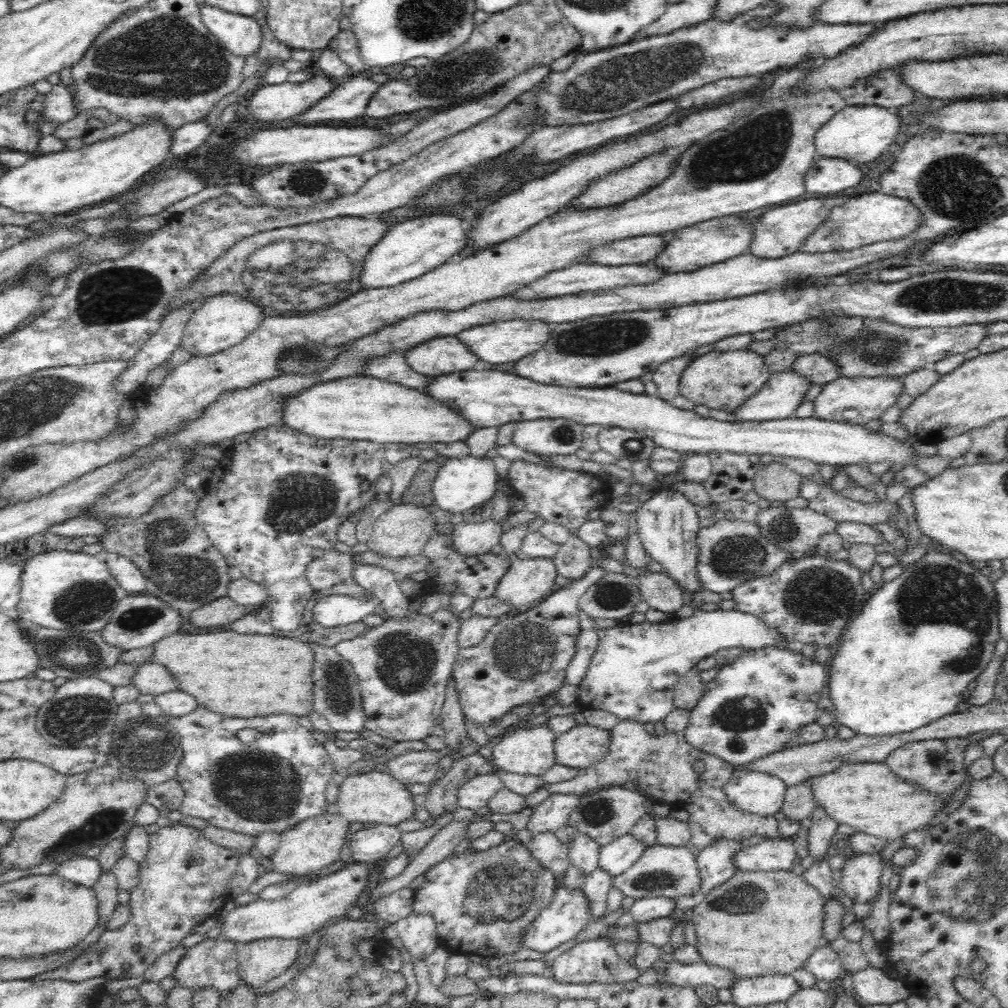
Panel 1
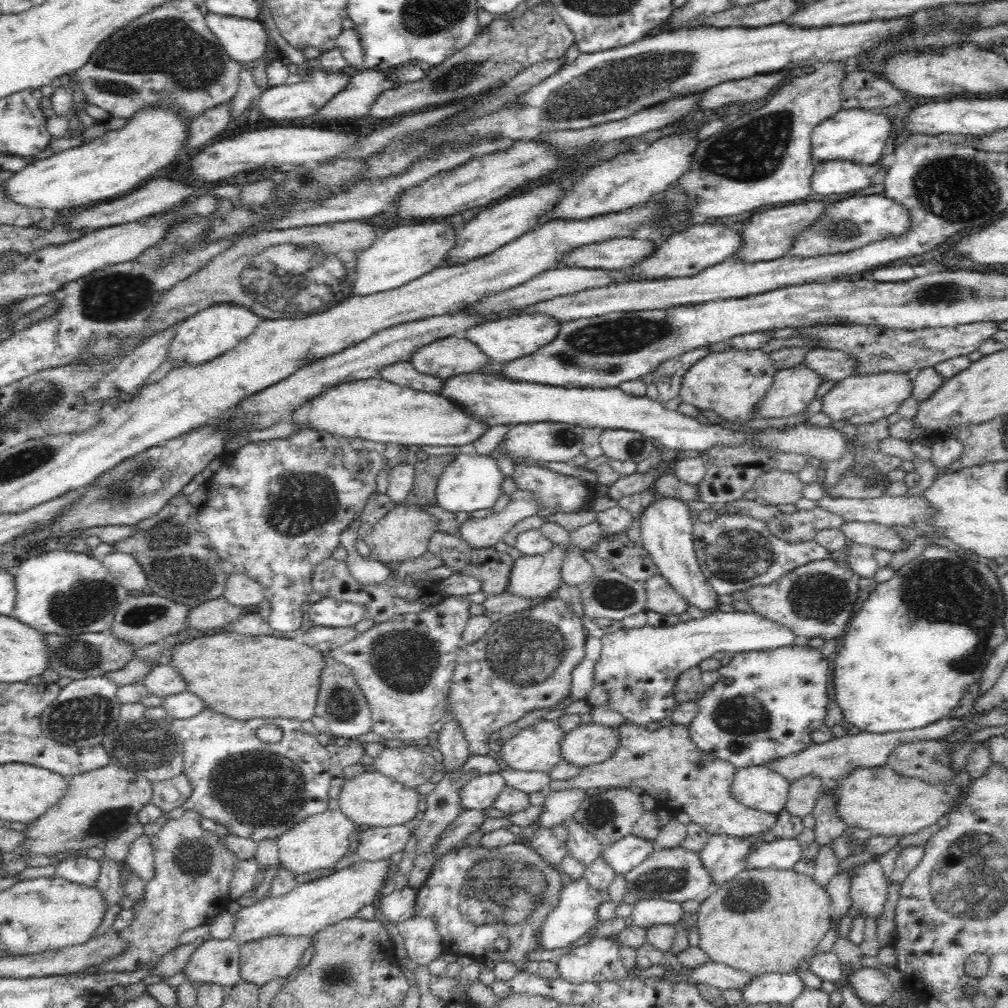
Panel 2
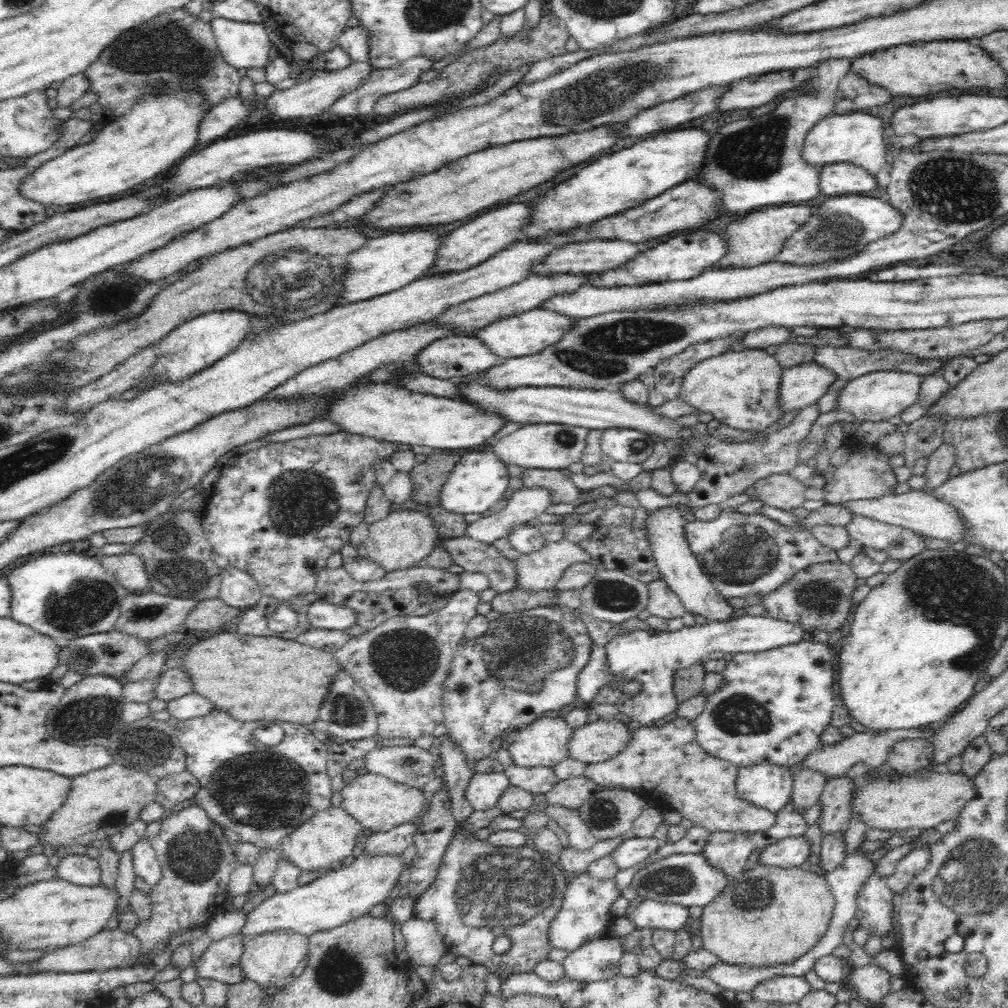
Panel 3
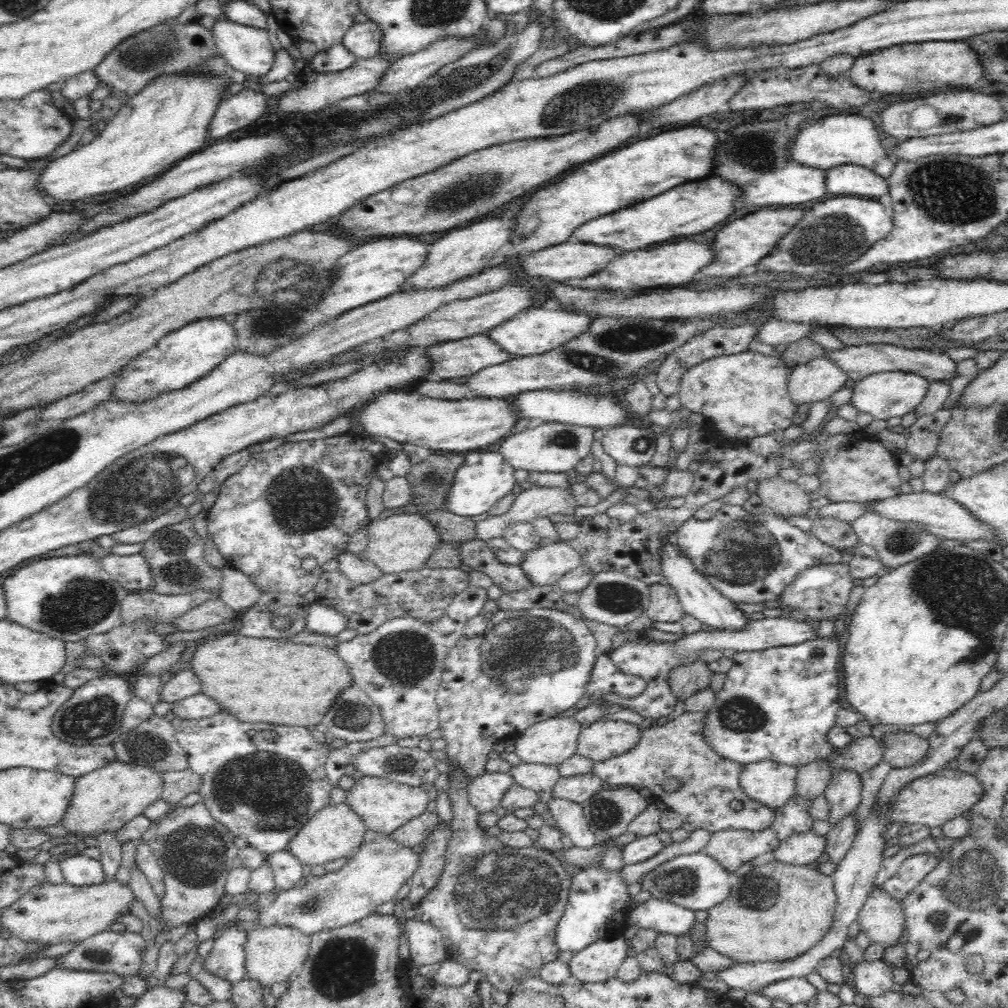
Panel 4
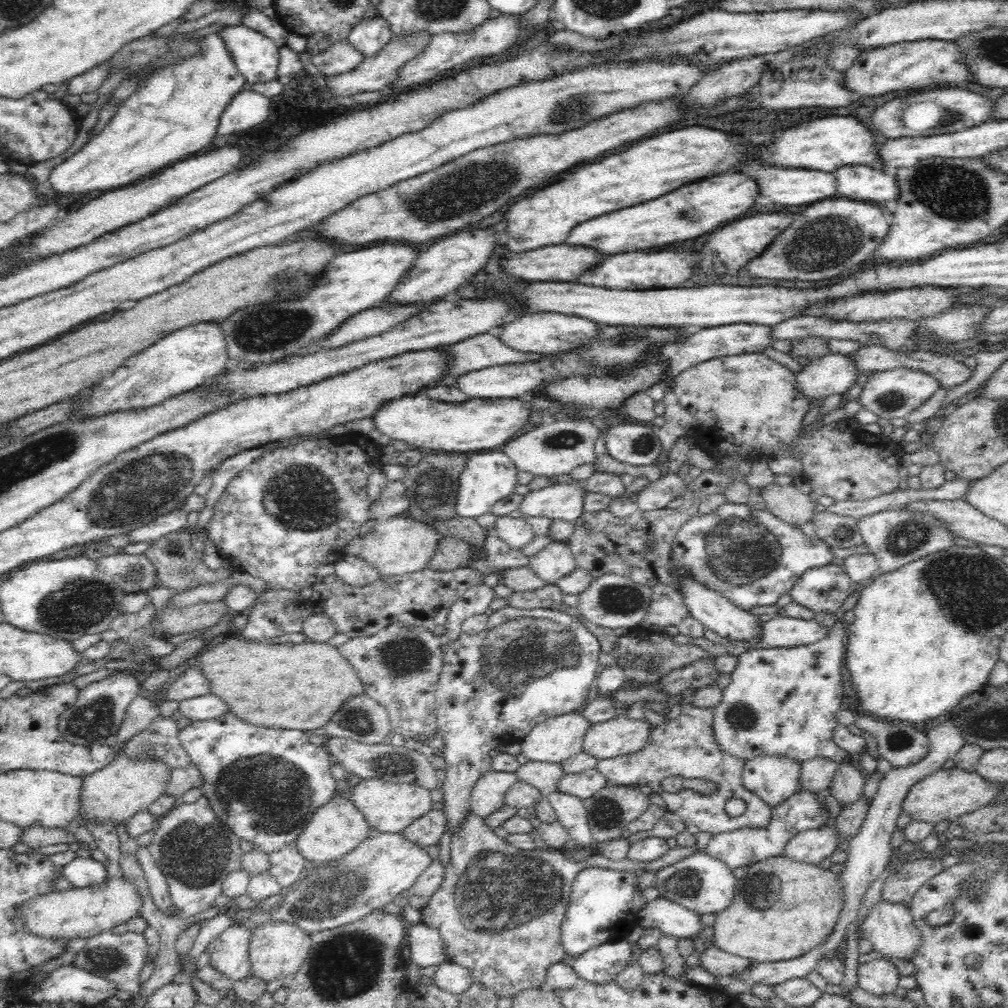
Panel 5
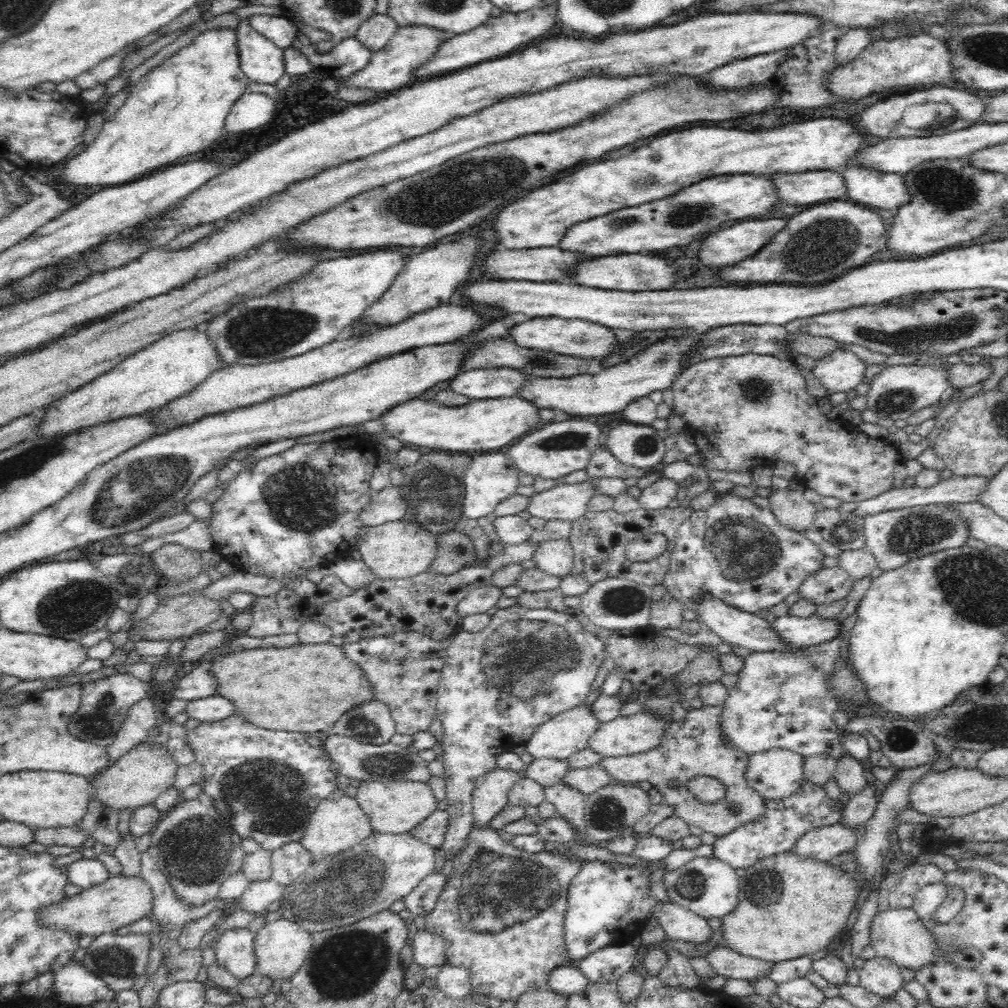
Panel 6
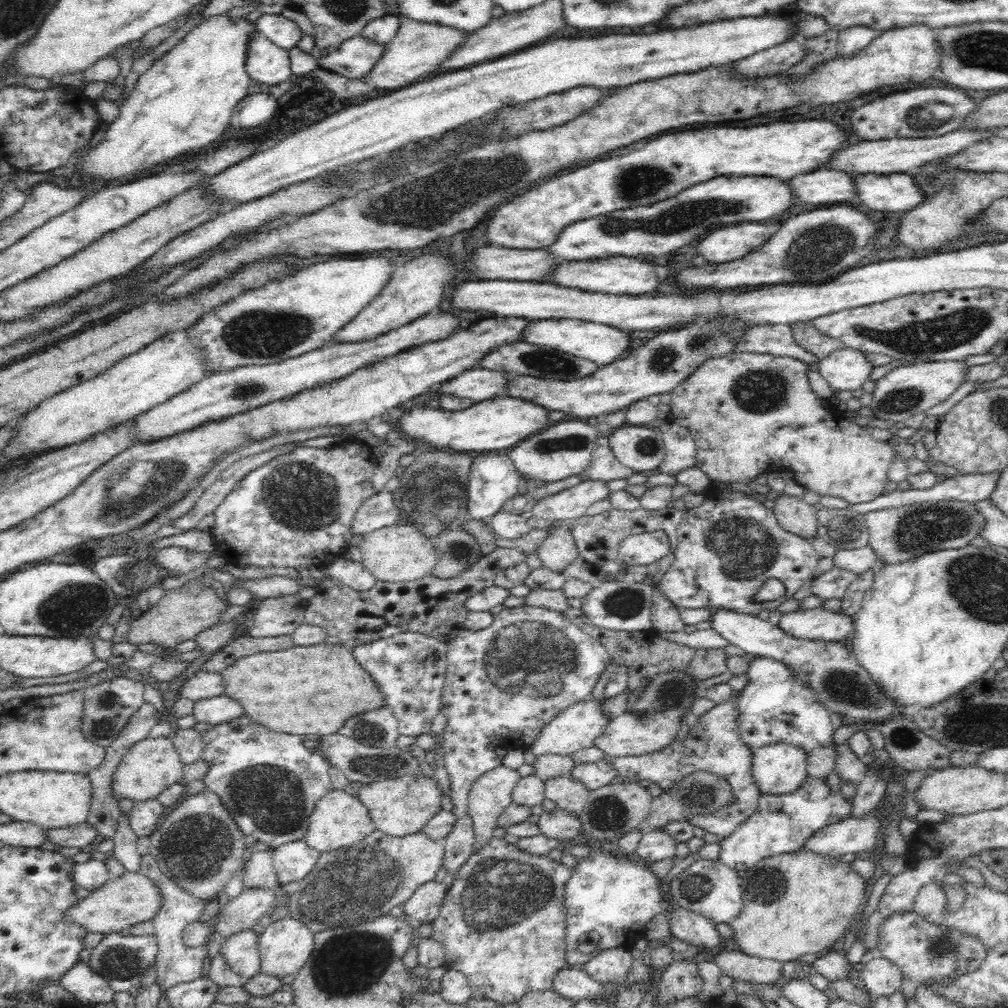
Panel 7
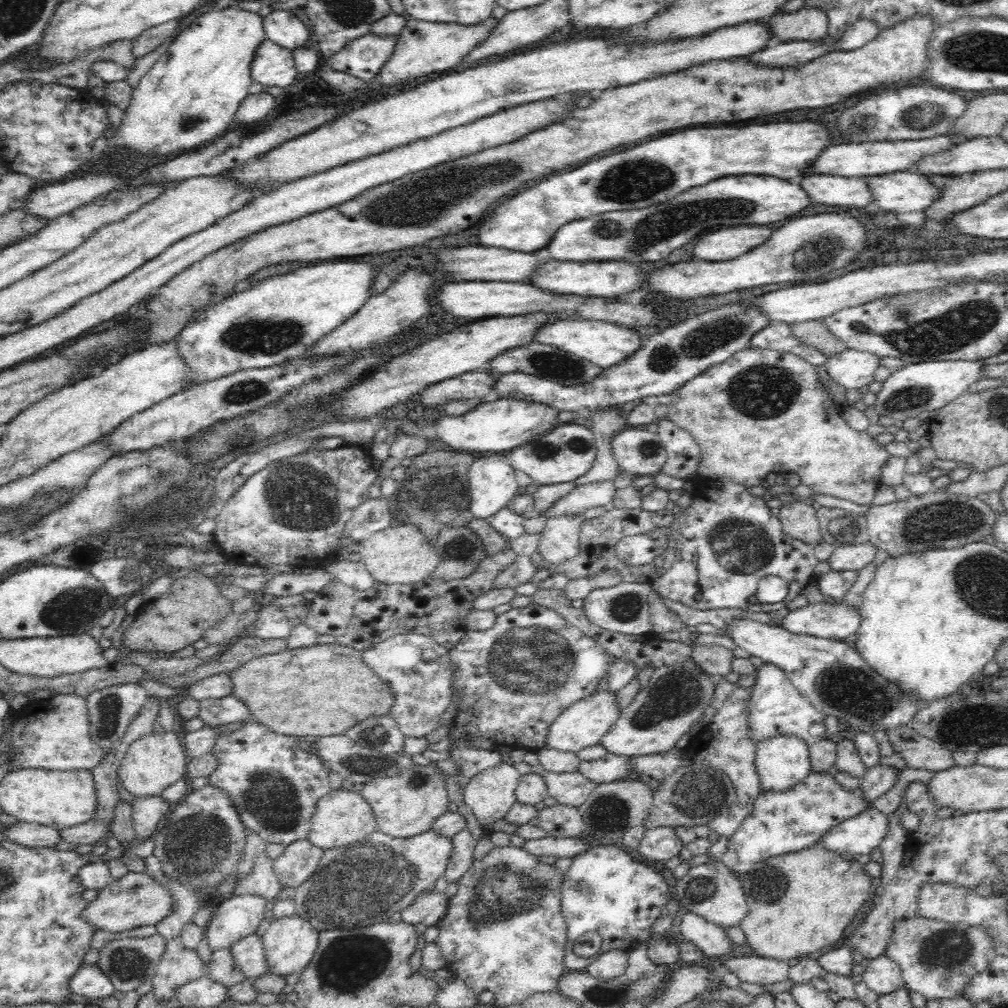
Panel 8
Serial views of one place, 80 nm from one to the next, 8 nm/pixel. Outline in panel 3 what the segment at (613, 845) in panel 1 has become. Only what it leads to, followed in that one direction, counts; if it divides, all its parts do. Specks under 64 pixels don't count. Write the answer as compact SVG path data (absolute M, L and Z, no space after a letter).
M626 835L626 838L608 855L614 859L618 870L632 868L646 862L661 844L656 837Z

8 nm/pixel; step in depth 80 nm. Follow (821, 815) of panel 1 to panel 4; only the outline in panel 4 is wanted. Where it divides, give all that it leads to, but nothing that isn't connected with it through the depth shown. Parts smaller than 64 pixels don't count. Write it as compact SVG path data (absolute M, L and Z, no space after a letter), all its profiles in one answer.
M834 771L823 795L830 804L829 816L824 822L830 824L830 828L837 825L842 818L854 813L860 804L860 791L862 783L860 775L856 771Z

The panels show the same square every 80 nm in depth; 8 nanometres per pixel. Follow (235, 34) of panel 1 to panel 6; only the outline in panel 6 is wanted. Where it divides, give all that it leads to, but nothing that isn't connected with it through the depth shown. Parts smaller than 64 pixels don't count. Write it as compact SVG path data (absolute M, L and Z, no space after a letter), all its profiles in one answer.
M248 19L242 20L236 30L238 61L248 82L275 84L284 76L283 49L253 30Z

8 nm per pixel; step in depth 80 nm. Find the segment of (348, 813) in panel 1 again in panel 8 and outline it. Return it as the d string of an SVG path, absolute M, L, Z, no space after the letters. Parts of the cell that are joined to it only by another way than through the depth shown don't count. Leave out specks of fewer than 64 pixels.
M414 765L402 770L398 776L372 779L364 785L360 794L370 803L377 830L394 838L410 838L428 831L430 824L448 811L448 796L440 769L434 766Z

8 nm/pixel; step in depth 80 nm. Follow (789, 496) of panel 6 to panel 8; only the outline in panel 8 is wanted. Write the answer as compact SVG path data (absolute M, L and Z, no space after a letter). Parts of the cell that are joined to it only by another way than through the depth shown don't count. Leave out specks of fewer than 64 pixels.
M804 500L782 503L779 510L775 511L776 518L781 522L781 527L792 538L802 540L809 545L822 541L820 534L817 511L813 506L805 504Z

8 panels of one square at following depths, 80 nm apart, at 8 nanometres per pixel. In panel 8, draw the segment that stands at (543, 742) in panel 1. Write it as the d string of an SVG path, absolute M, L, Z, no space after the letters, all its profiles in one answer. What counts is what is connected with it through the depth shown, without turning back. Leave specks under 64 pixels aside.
M607 690L594 692L590 696L571 704L558 716L557 720L548 728L544 746L564 752L577 752L587 746L594 746L600 742L602 736L609 732L612 724L619 716L618 707L614 703L614 693Z

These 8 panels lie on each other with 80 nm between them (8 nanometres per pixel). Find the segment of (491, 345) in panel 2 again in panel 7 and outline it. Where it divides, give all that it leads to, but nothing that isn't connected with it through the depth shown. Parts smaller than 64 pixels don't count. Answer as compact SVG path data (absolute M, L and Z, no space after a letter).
M538 319L529 321L522 330L520 341L538 345L539 347L554 348L586 360L595 362L598 366L610 364L620 359L620 354L628 348L630 337L618 328L576 319Z

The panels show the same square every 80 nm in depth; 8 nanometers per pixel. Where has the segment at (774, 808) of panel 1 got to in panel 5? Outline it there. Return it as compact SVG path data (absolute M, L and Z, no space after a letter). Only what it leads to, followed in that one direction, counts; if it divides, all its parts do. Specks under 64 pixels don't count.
M757 756L744 763L742 785L775 807L796 793L801 762L790 757Z

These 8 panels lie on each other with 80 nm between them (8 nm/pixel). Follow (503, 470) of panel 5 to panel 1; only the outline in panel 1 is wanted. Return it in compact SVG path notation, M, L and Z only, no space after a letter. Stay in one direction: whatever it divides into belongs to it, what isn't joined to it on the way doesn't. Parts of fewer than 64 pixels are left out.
M471 455L454 459L445 458L432 484L434 504L451 514L462 513L474 506L485 504L494 496L498 478L494 462L490 458L475 458Z

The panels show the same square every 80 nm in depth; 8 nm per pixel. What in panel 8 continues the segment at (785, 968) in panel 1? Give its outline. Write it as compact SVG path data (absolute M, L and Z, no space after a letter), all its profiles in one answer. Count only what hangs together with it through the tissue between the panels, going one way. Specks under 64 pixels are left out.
M812 845L811 847L802 849L798 852L770 857L763 862L754 863L746 874L737 873L736 875L741 880L742 888L745 892L744 901L748 903L748 912L746 912L746 916L744 916L744 919L738 924L744 933L744 937L746 937L745 944L754 951L754 955L756 956L782 960L784 962L788 962L791 959L806 958L812 953L822 951L825 947L830 949L831 945L834 945L835 942L845 938L855 920L863 911L867 901L872 896L872 892L870 891L870 888L872 888L872 877L864 873L864 870L862 870L862 864L854 859L852 853L834 853L816 845Z

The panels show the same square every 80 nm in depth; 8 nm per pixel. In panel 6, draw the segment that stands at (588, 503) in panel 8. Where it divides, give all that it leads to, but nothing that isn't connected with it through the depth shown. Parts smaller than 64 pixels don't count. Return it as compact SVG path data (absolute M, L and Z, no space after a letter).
M591 480L577 484L559 483L550 490L535 493L524 515L544 520L566 520L571 524L585 517L589 500L597 493Z

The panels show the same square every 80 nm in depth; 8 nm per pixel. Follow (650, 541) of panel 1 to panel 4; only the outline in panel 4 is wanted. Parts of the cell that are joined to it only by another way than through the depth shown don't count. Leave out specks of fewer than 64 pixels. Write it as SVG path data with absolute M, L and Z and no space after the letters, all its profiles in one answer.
M670 540L662 544L660 568L661 574L669 581L669 586L675 589L685 614L691 614L704 624L708 624L710 629L740 630L748 622L749 619L734 605L734 602L716 591L702 572L696 570L694 563L677 548L675 541Z

